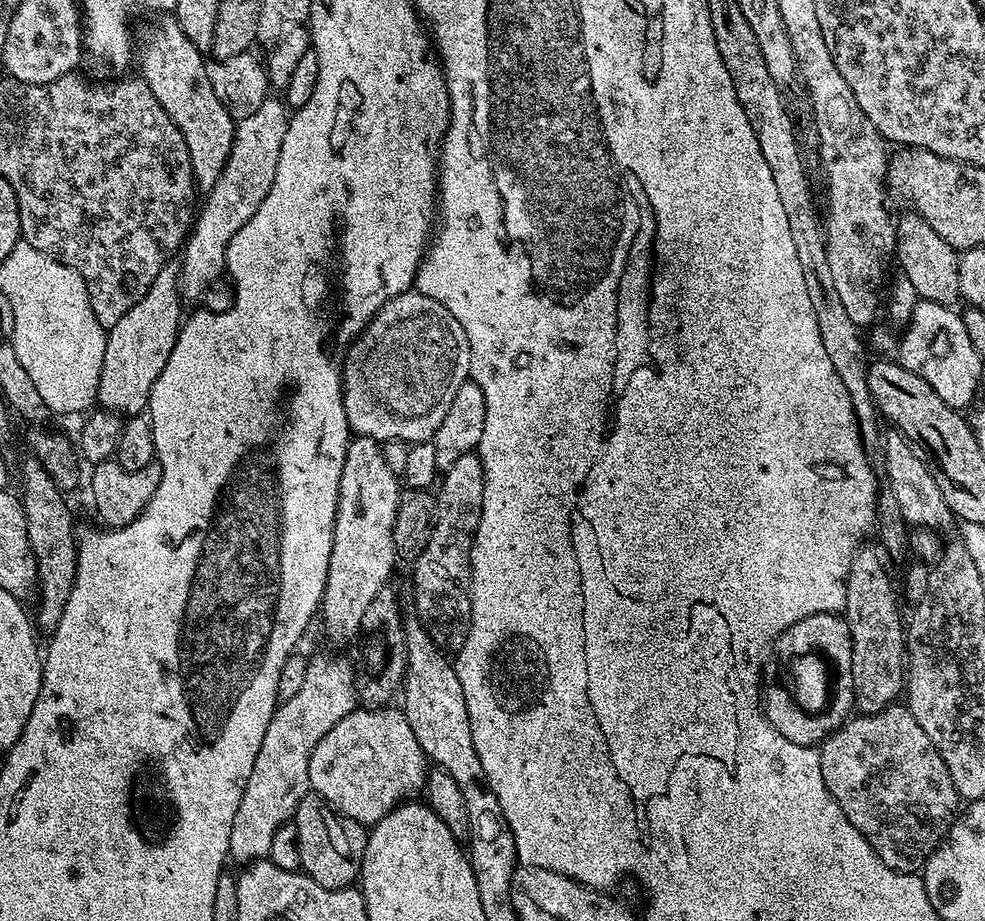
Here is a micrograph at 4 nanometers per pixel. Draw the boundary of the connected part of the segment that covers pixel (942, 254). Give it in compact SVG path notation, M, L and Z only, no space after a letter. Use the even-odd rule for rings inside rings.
M908 210L901 220L895 221L896 251L895 259L900 260L903 279L914 286L917 297L939 304L955 305L960 300L958 290L958 262L960 257L957 249L951 248L946 241L938 238L934 230L922 217ZM955 302L955 303L954 303Z

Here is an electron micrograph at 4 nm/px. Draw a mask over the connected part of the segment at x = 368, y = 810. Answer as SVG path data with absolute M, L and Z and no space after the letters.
M387 707L370 708L363 713L365 716L353 714L342 718L310 754L311 791L321 796L335 812L341 812L359 824L377 824L386 814L390 814L390 810L396 808L398 802L419 797L424 777L428 774L429 765L422 746L418 746L418 738L414 738L414 730L405 724L403 715L388 716L388 711Z

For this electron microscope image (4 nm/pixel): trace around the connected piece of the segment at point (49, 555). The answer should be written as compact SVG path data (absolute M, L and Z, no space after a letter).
M28 454L20 464L20 480L24 483L24 492L22 491L22 503L24 513L28 521L26 522L26 534L30 538L32 553L36 555L36 579L38 581L38 597L40 596L40 605L34 612L34 620L37 625L40 624L45 630L51 630L58 626L62 618L62 610L66 610L66 602L70 598L70 590L74 586L76 577L76 545L78 543L77 529L72 529L72 512L68 509L65 493L61 492L58 486L50 478L50 474L42 466L42 462L35 456Z

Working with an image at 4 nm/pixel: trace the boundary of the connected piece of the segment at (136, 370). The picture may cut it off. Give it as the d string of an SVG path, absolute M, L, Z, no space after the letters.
M169 262L165 268L158 270L158 278L150 286L150 290L126 314L122 314L121 320L108 332L106 338L106 355L102 357L102 374L98 378L98 394L96 399L101 409L123 414L125 417L141 415L148 407L150 390L154 390L154 382L158 382L158 374L166 366L170 358L170 350L174 350L176 336L182 327L182 315L180 316L180 264Z

